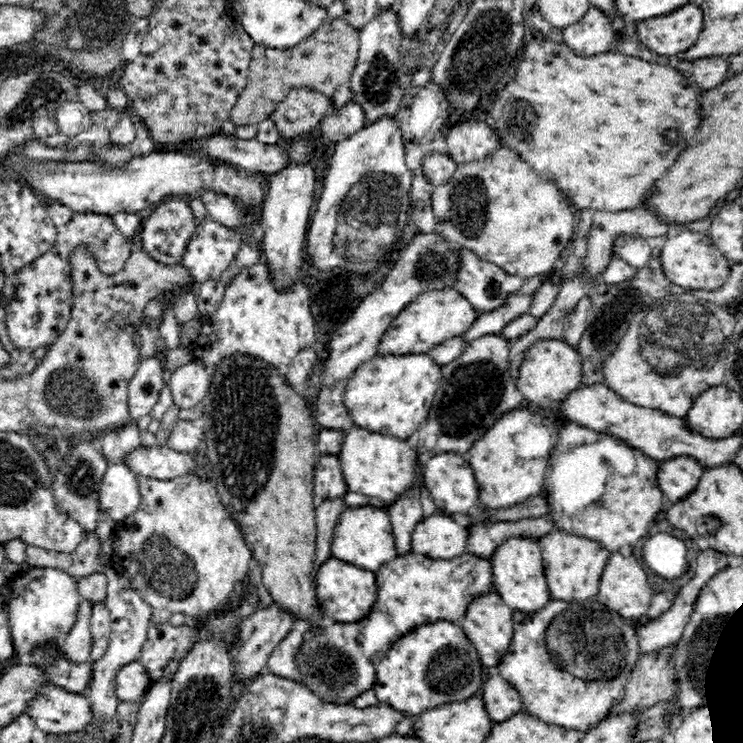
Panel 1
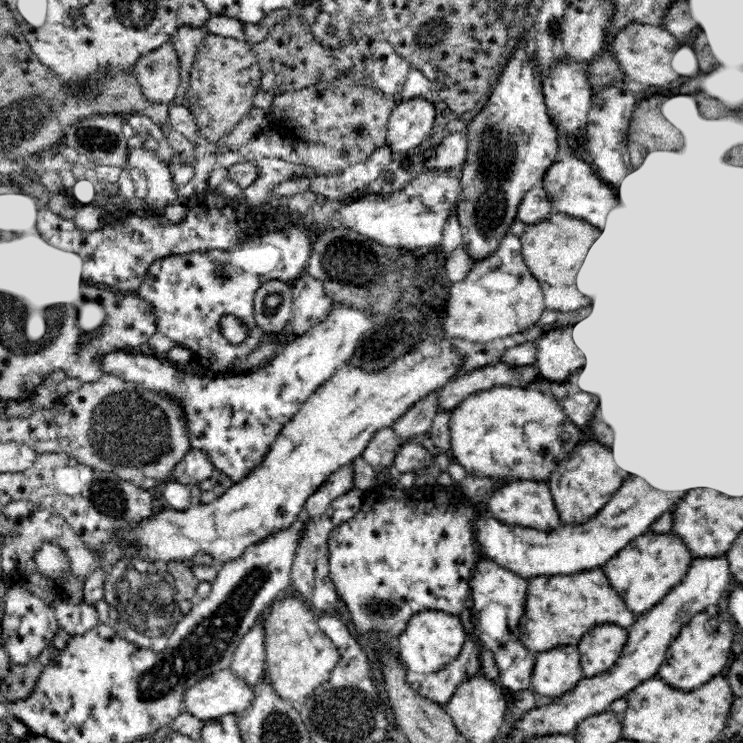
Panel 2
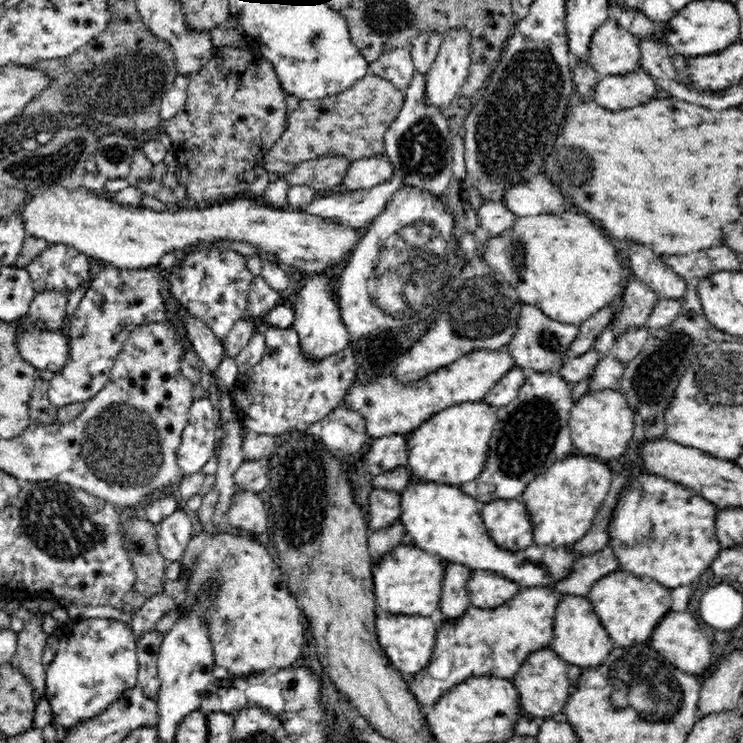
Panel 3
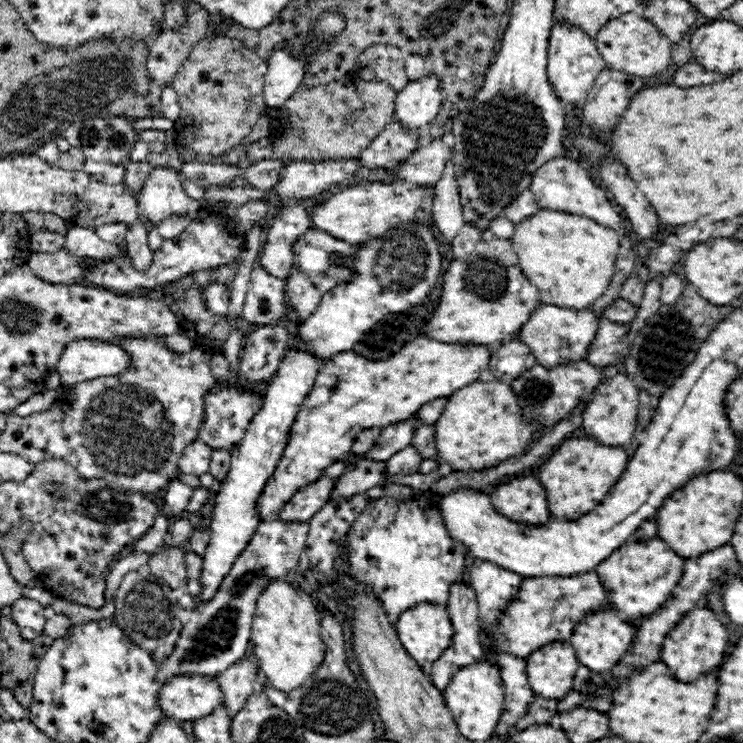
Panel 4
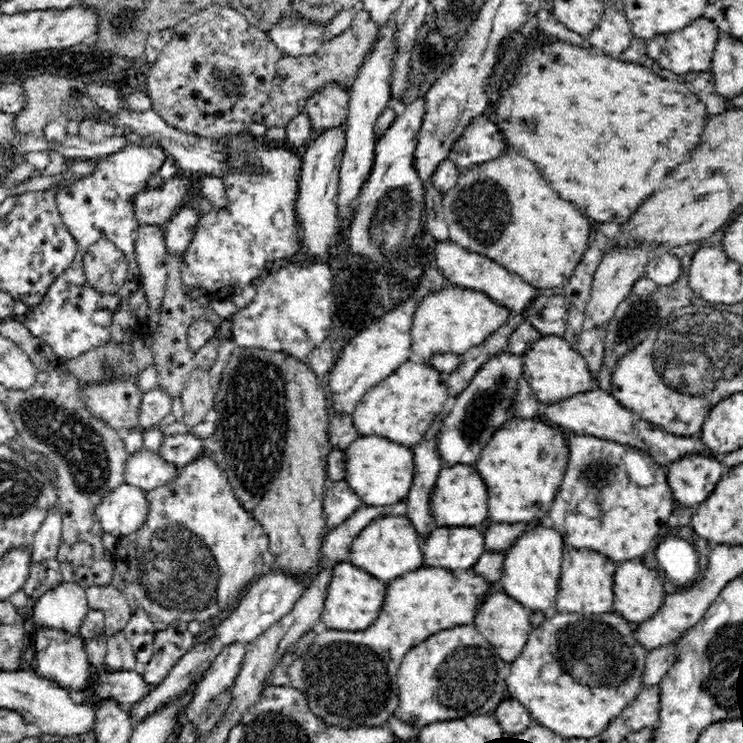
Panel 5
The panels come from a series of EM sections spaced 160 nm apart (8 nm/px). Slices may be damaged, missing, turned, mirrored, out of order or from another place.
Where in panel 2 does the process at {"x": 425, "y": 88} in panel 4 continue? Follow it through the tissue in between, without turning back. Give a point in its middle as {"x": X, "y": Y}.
{"x": 411, "y": 122}

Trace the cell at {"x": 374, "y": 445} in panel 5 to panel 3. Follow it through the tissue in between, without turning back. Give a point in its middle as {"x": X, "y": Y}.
{"x": 442, "y": 520}

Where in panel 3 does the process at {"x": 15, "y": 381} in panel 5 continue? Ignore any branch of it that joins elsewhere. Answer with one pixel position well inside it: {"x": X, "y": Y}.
{"x": 11, "y": 380}

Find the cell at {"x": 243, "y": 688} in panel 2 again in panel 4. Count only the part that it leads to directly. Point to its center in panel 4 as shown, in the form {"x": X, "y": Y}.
{"x": 185, "y": 697}

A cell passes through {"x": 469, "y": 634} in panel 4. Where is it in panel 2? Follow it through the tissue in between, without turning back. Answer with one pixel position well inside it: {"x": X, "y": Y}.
{"x": 439, "y": 686}

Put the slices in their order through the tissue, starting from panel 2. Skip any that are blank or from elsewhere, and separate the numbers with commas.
2, 4, 3, 1, 5

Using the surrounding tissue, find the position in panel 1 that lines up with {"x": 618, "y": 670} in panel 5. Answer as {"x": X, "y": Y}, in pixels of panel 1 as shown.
{"x": 599, "y": 658}

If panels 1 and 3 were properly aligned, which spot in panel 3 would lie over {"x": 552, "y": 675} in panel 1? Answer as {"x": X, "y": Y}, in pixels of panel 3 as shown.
{"x": 603, "y": 718}

